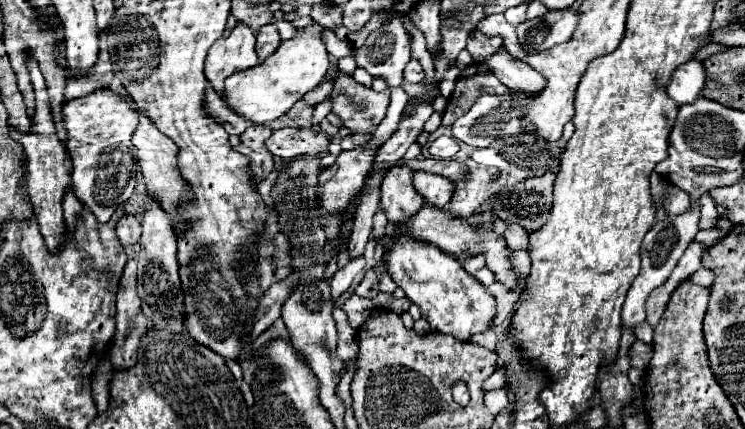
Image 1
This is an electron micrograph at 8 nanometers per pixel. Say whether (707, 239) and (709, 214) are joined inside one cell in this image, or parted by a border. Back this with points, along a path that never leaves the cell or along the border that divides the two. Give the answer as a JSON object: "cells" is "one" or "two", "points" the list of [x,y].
{"cells":"two","points":[[700,230],[708,230],[715,226]]}

